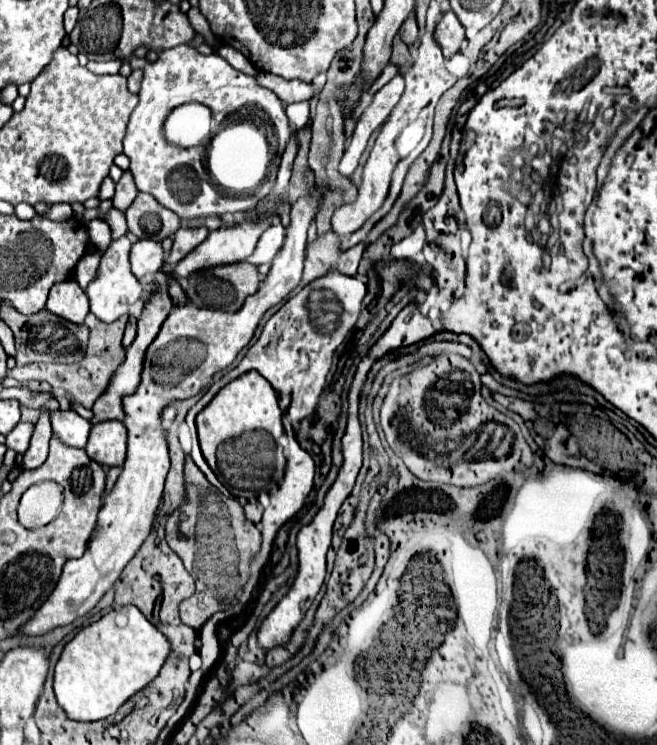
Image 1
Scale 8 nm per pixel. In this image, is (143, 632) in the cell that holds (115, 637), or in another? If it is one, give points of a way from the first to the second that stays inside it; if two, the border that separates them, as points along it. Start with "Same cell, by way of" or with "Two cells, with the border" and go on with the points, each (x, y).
Same cell, by way of (127, 646)

